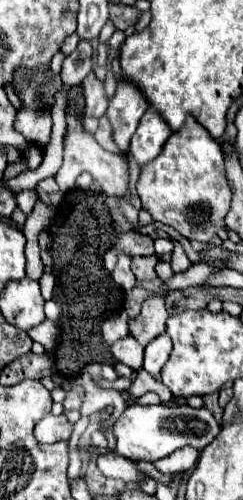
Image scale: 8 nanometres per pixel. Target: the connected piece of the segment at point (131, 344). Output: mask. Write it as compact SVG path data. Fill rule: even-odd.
M126 336L126 338L112 344L112 354L118 362L126 364L132 370L138 370L142 366L144 346L136 344L136 340L132 340L132 336Z

